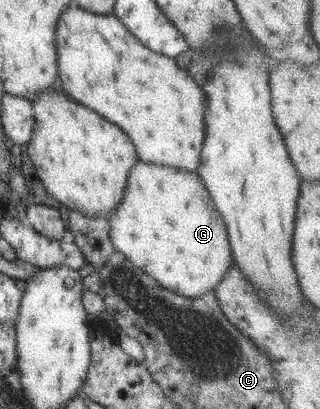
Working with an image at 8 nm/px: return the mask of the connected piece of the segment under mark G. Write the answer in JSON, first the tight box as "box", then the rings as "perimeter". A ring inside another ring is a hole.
{"box":[108,160,232,297],"perimeter":[[[135,160],[129,168],[125,191],[108,219],[112,246],[135,267],[163,287],[183,297],[197,297],[213,290],[232,262],[226,227],[196,171]]]}

